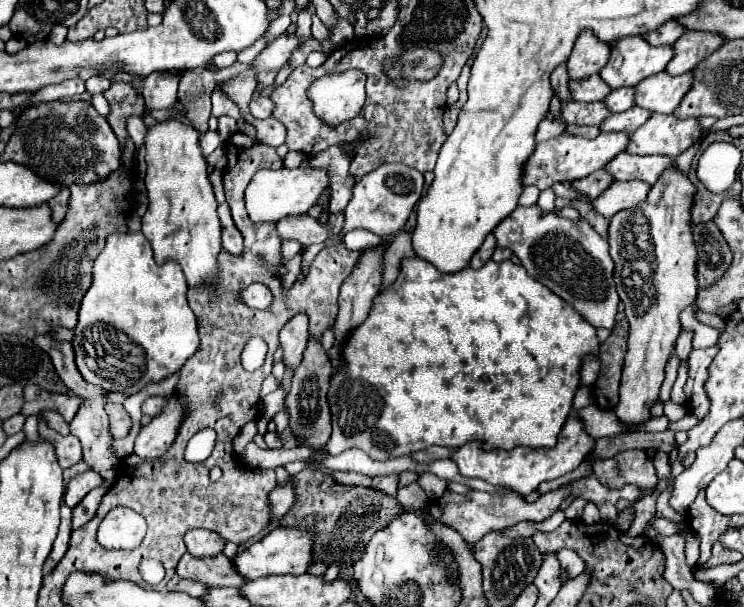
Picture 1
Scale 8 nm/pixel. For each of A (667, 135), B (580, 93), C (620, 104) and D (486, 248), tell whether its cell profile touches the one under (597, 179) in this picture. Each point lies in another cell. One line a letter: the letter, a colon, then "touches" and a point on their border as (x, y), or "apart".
A: apart
B: apart
C: apart
D: apart

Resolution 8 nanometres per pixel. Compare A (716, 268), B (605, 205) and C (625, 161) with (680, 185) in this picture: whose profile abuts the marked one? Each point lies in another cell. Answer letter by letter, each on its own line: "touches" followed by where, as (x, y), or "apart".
A: touches (695, 266)
B: touches (635, 207)
C: touches (662, 174)

